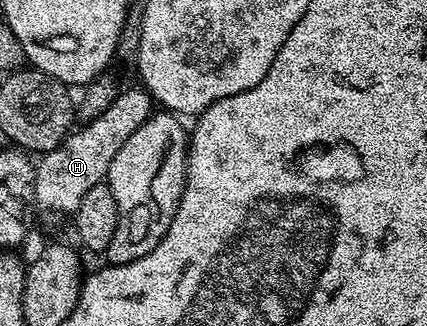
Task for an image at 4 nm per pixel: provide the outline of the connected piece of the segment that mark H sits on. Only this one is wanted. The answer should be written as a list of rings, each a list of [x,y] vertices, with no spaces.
[[[133,85],[118,97],[118,101],[114,101],[114,105],[110,105],[110,109],[106,109],[106,113],[102,113],[97,119],[91,120],[81,131],[73,130],[67,136],[63,143],[57,147],[39,156],[36,163],[36,180],[34,181],[34,193],[36,194],[36,206],[41,212],[49,211],[52,215],[68,215],[75,216],[82,196],[89,189],[94,189],[94,185],[105,182],[110,169],[110,161],[114,161],[114,157],[118,153],[118,149],[122,149],[122,145],[126,145],[126,141],[142,124],[154,114],[154,100],[143,86]]]

